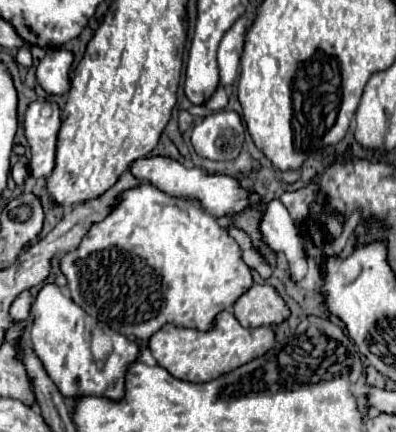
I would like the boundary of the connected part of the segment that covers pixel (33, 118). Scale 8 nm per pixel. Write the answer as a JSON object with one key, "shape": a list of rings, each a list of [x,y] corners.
{"shape":[[[31,102],[25,116],[25,136],[31,146],[29,172],[33,178],[47,178],[55,168],[55,142],[61,126],[55,102]]]}

